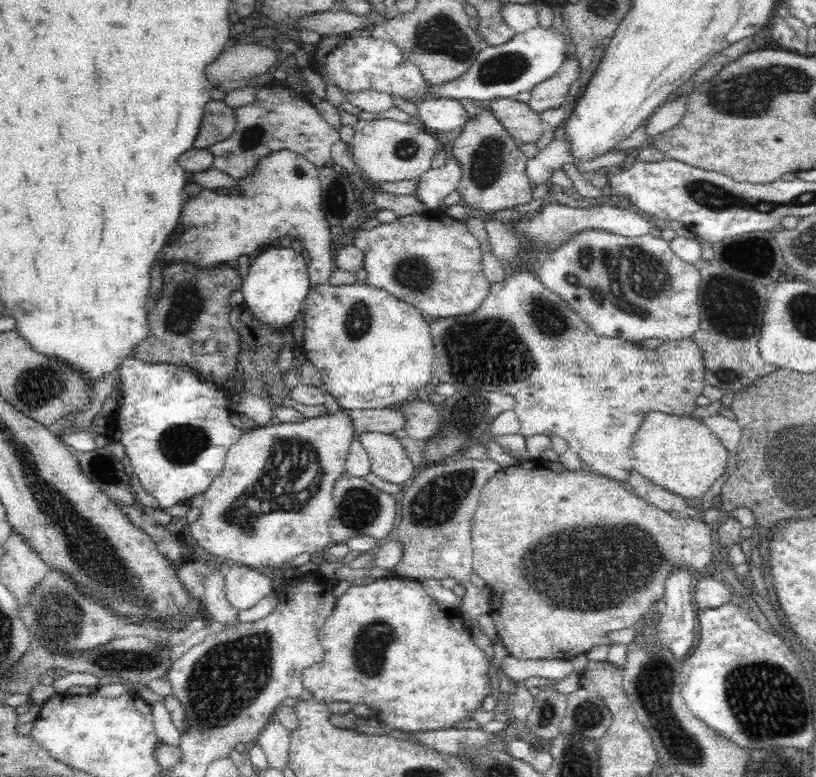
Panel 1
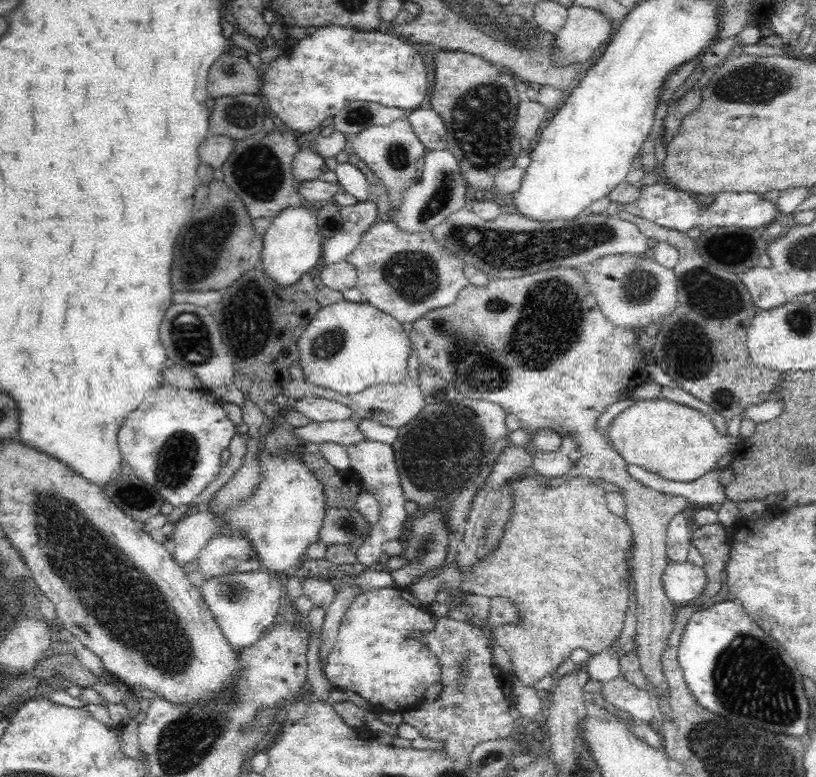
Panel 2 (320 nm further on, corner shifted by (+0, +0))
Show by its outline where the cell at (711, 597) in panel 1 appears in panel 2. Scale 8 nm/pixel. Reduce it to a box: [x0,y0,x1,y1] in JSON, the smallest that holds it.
[662,558,706,605]

